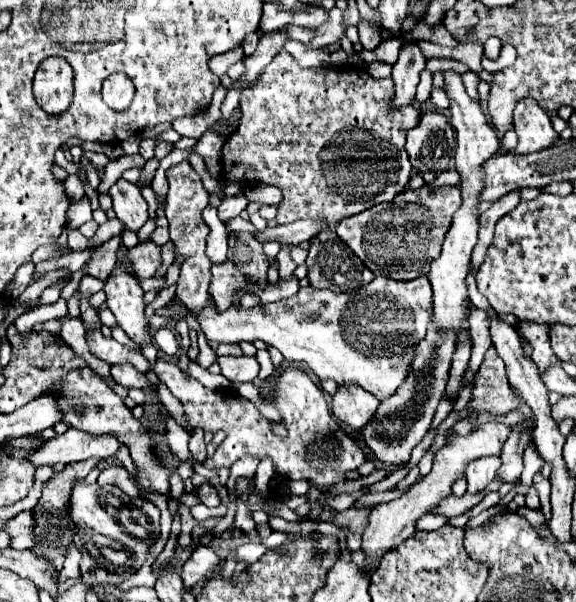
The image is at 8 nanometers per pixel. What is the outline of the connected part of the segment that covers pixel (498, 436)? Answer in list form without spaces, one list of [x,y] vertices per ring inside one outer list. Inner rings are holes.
[[[488,421],[488,423],[480,425],[474,433],[470,433],[466,437],[458,437],[454,443],[444,445],[434,455],[432,471],[426,477],[420,477],[414,485],[410,485],[410,489],[404,491],[398,499],[392,499],[388,503],[380,503],[380,505],[372,507],[368,529],[364,531],[364,537],[362,537],[362,549],[370,555],[364,569],[372,571],[370,563],[374,559],[378,561],[386,551],[398,547],[404,539],[412,537],[414,531],[416,531],[418,519],[426,513],[432,513],[432,507],[436,507],[436,503],[440,503],[440,499],[444,499],[444,495],[452,493],[452,485],[458,479],[464,479],[464,467],[468,467],[468,463],[472,459],[480,459],[480,457],[488,457],[488,455],[500,455],[502,449],[504,449],[506,439],[510,437],[510,433],[512,433],[512,427],[508,427],[500,421]],[[384,533],[394,541],[384,541]]]

